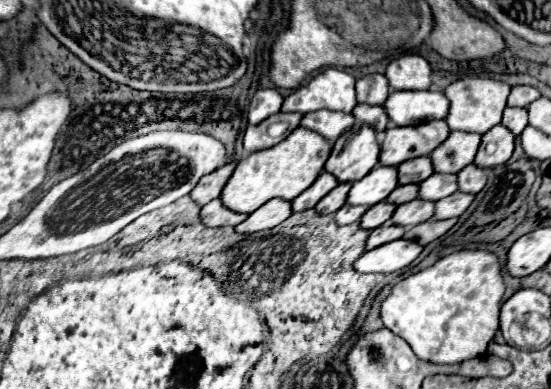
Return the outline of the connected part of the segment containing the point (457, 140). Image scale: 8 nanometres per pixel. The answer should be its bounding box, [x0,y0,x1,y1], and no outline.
[430,132,482,174]

